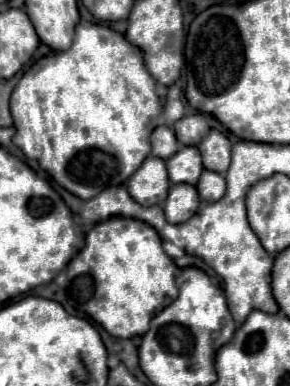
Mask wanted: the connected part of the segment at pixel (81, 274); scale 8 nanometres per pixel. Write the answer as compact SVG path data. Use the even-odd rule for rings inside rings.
M111 217L95 225L87 237L85 247L67 265L69 297L73 305L113 337L127 339L145 335L151 317L157 315L169 299L177 299L177 265L163 251L161 237L153 227L125 217Z

